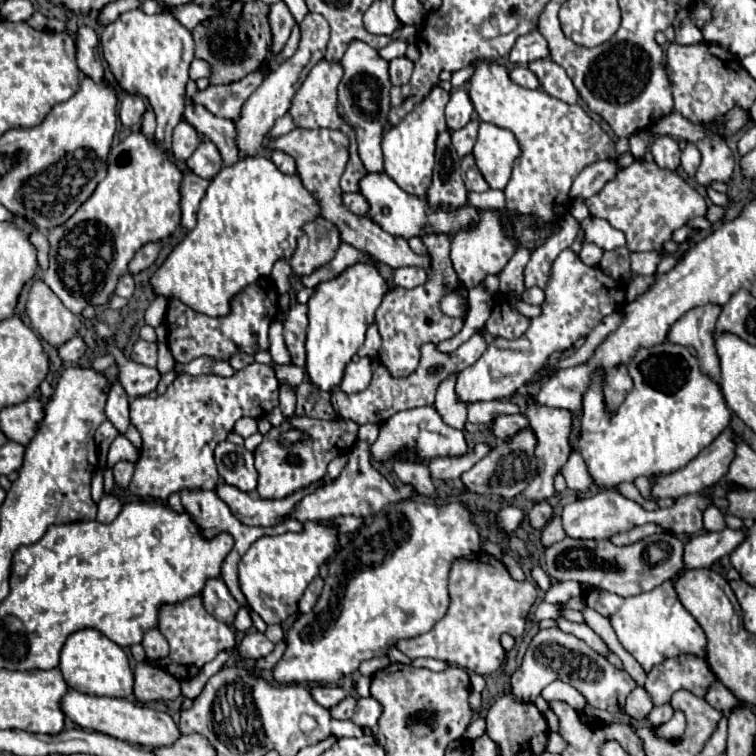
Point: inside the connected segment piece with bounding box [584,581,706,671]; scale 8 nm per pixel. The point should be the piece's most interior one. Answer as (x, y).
(653, 626)

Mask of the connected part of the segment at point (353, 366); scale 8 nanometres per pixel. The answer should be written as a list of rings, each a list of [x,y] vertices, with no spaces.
[[[360,357],[358,361],[350,361],[344,371],[344,379],[340,383],[340,389],[344,393],[358,393],[364,391],[370,383],[370,359]]]

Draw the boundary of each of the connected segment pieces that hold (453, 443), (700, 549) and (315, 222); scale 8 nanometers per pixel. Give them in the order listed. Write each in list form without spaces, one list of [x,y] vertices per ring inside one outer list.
[[[418,407],[410,411],[400,411],[392,415],[388,421],[384,421],[376,443],[370,447],[370,453],[376,461],[386,461],[390,459],[392,453],[400,449],[414,449],[422,459],[428,461],[440,455],[464,455],[466,441],[464,441],[464,433],[460,429],[446,425],[434,407]]]
[[[730,529],[724,531],[702,531],[686,543],[684,549],[684,569],[702,569],[710,567],[724,555],[730,555],[742,541],[746,539],[744,529]]]
[[[322,215],[308,221],[302,227],[302,231],[304,233],[298,239],[294,257],[290,259],[290,267],[298,277],[308,275],[314,269],[326,265],[336,253],[336,247],[342,243],[340,231],[336,231],[336,225],[328,223],[328,219],[324,219]]]

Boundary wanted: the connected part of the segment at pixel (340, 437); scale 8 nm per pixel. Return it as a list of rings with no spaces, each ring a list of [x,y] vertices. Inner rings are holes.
[[[294,415],[290,421],[284,421],[280,427],[270,429],[264,435],[264,441],[256,447],[254,451],[254,459],[256,459],[256,469],[258,469],[258,489],[256,493],[262,499],[282,499],[288,497],[290,493],[308,487],[310,483],[322,479],[326,475],[326,467],[328,463],[350,451],[350,447],[356,443],[358,439],[358,425],[354,421],[344,421],[344,419],[334,419],[334,421],[322,421],[322,419],[312,419],[312,417],[300,417]],[[298,427],[302,431],[308,433],[308,441],[298,443],[298,445],[290,445],[290,447],[282,447],[278,443],[278,435],[286,429]]]

